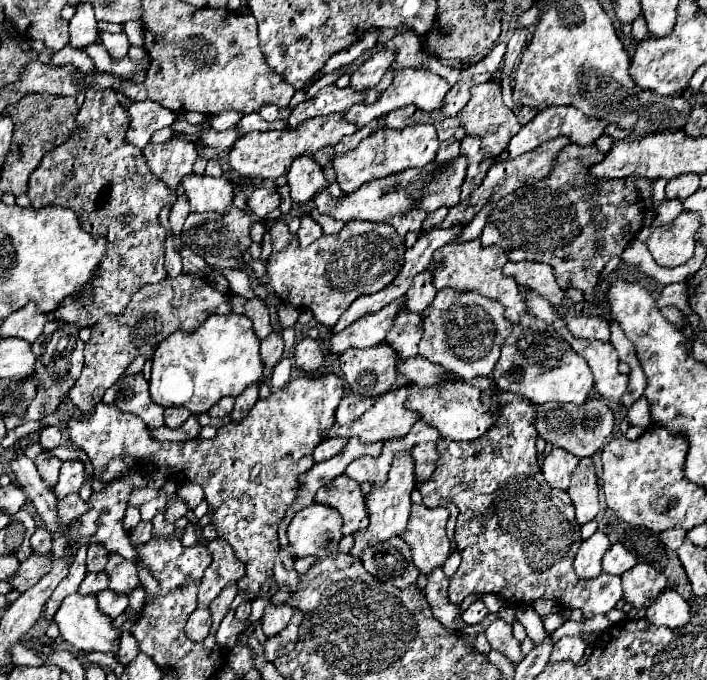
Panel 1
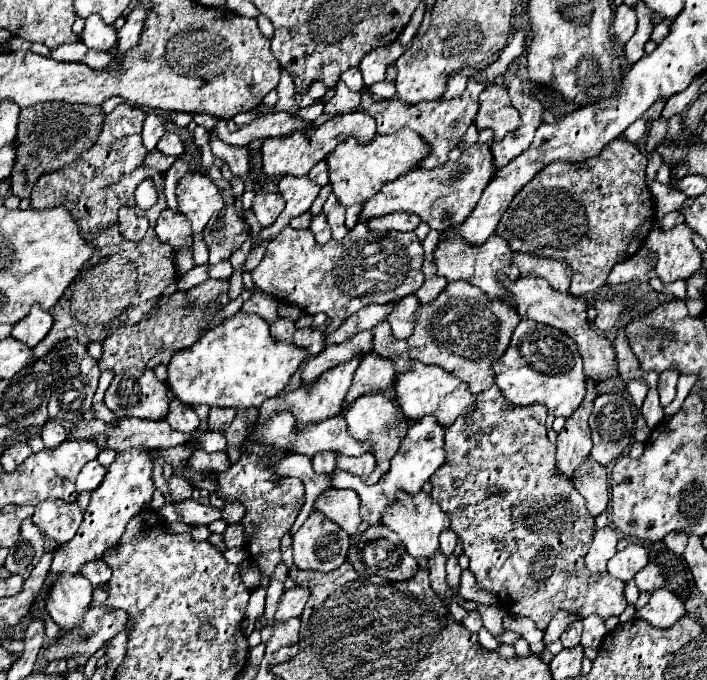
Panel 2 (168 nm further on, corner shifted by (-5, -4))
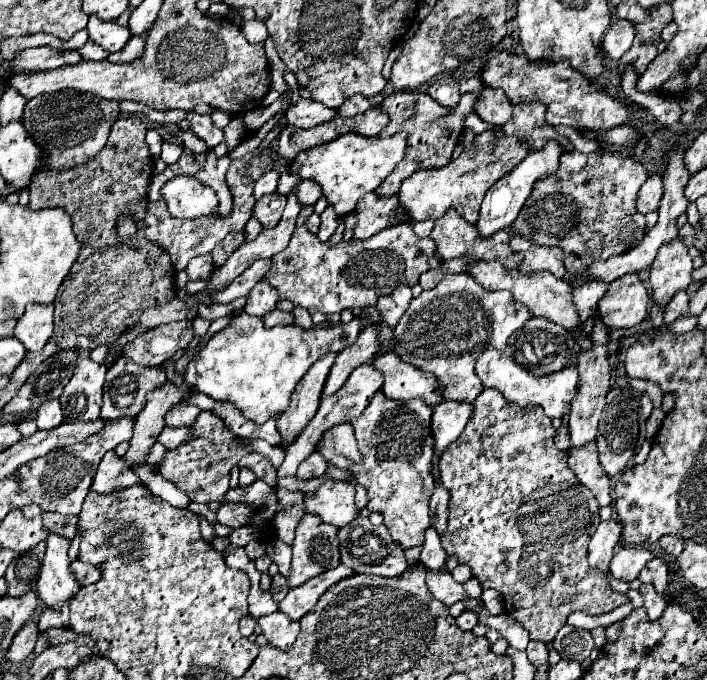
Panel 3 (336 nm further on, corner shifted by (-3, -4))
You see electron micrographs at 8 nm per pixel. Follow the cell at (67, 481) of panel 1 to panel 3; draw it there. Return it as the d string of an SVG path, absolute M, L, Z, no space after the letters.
M109 450L99 464L91 490L99 494L111 494L115 488L125 490L133 484L139 484L137 474L131 468L127 468L127 464L123 464L123 460L113 450Z

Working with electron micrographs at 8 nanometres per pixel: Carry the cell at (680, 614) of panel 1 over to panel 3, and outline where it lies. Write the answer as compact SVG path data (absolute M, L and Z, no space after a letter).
M641 584L639 592L641 592L643 600L645 600L643 606L645 606L645 610L647 610L647 616L649 616L651 620L657 620L657 618L663 614L663 610L667 608L665 598L655 592L653 584Z

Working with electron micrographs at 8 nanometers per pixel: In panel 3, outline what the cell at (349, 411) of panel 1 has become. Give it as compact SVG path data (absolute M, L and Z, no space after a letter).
M377 392L367 410L353 422L363 460L355 468L347 468L347 472L357 476L355 482L367 488L369 512L381 512L393 540L403 548L423 544L423 532L431 526L429 498L435 488L431 476L431 416L433 408L425 400L401 402Z

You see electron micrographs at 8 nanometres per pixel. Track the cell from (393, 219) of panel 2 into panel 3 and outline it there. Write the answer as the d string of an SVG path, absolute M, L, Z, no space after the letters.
M373 192L365 194L363 200L359 200L355 212L357 212L357 224L353 228L353 238L355 240L365 240L369 236L375 236L383 228L391 226L391 214L395 213L394 208L398 208L397 195L387 198L377 198Z

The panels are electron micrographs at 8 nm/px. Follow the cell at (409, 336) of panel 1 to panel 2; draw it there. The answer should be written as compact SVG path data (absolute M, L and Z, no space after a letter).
M409 294L397 302L397 308L389 314L387 322L391 324L393 336L397 340L407 340L413 334L413 322L415 322L415 312L419 308L419 300L415 294Z

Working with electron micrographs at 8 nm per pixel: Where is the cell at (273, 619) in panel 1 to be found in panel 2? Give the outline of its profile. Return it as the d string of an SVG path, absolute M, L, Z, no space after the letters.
M297 586L297 588L287 590L281 596L279 608L275 612L275 620L277 622L285 622L285 620L289 620L293 616L299 616L303 612L303 606L307 604L307 598L309 598L309 590L303 588L303 586Z

